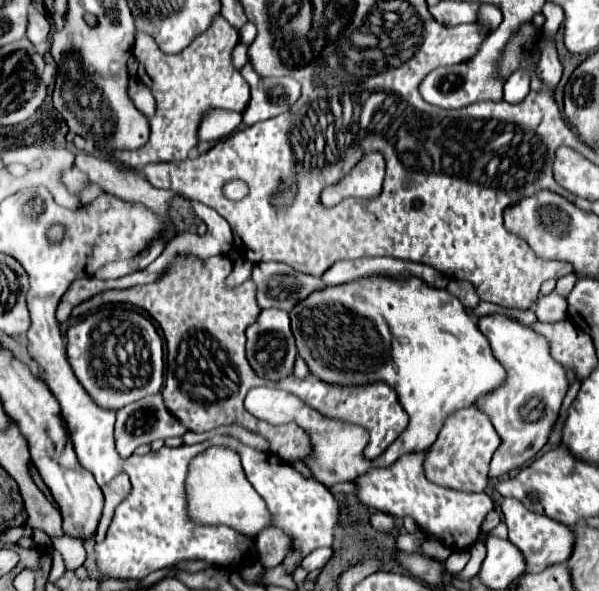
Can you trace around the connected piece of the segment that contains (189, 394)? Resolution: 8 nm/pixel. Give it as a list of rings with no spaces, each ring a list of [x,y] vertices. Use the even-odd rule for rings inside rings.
[[[177,254],[175,260],[165,268],[165,274],[157,282],[141,284],[141,286],[131,286],[131,288],[125,288],[125,290],[107,290],[103,294],[97,294],[97,296],[77,304],[73,308],[73,316],[79,318],[85,312],[89,312],[93,308],[99,308],[101,304],[107,304],[107,302],[129,302],[129,304],[145,308],[159,322],[159,326],[161,326],[161,330],[165,334],[165,340],[167,340],[167,378],[165,378],[165,386],[161,390],[165,406],[167,406],[167,410],[175,418],[181,420],[181,424],[187,430],[191,430],[191,432],[207,432],[207,430],[211,430],[215,426],[221,426],[221,424],[239,422],[245,428],[263,434],[271,442],[271,450],[277,456],[281,456],[283,460],[305,460],[305,458],[311,458],[313,444],[311,444],[309,434],[301,426],[297,426],[297,424],[269,426],[263,420],[255,420],[253,414],[249,414],[243,408],[243,398],[245,398],[245,392],[249,388],[253,388],[253,386],[267,386],[267,380],[259,378],[253,372],[253,368],[249,366],[245,352],[245,331],[249,324],[256,322],[259,314],[261,314],[261,308],[257,304],[257,286],[251,280],[247,280],[241,286],[235,286],[235,288],[225,286],[225,278],[231,274],[231,270],[233,270],[233,262],[227,256],[213,256],[213,258],[201,261],[193,254]],[[221,350],[227,354],[227,358],[231,362],[231,368],[237,374],[237,384],[213,384],[211,382],[211,370],[207,366],[215,362],[213,358],[219,356]]]

